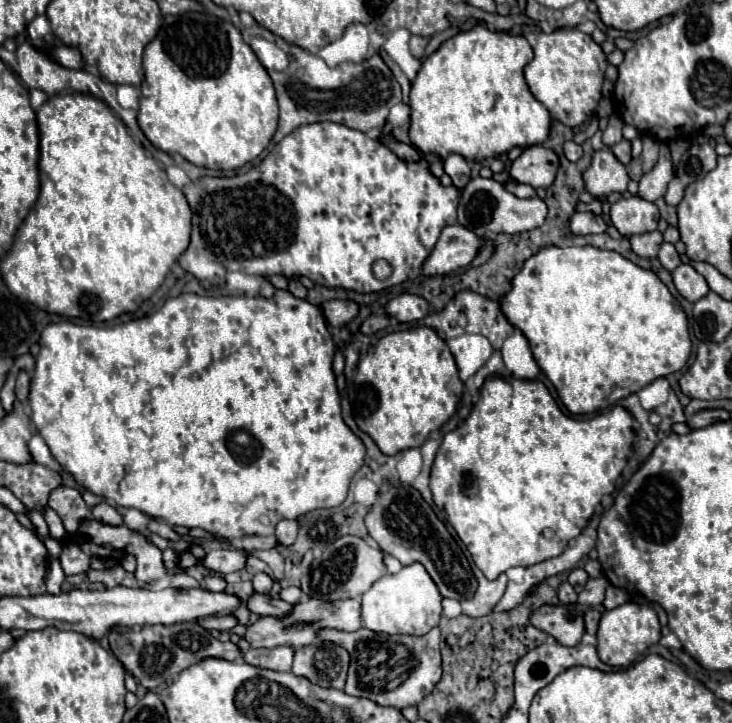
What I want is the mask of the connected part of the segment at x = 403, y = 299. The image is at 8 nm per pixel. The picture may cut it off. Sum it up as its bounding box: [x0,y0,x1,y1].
[384,293,428,323]

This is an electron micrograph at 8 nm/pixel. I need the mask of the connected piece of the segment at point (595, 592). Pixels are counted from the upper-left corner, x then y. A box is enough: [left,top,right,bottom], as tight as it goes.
[578,577,608,607]

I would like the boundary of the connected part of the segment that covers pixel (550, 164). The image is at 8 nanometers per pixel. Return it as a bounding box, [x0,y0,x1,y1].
[510,145,560,189]

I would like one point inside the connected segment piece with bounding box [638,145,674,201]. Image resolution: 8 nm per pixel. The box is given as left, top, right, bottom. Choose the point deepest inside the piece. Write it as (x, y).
(653, 185)

